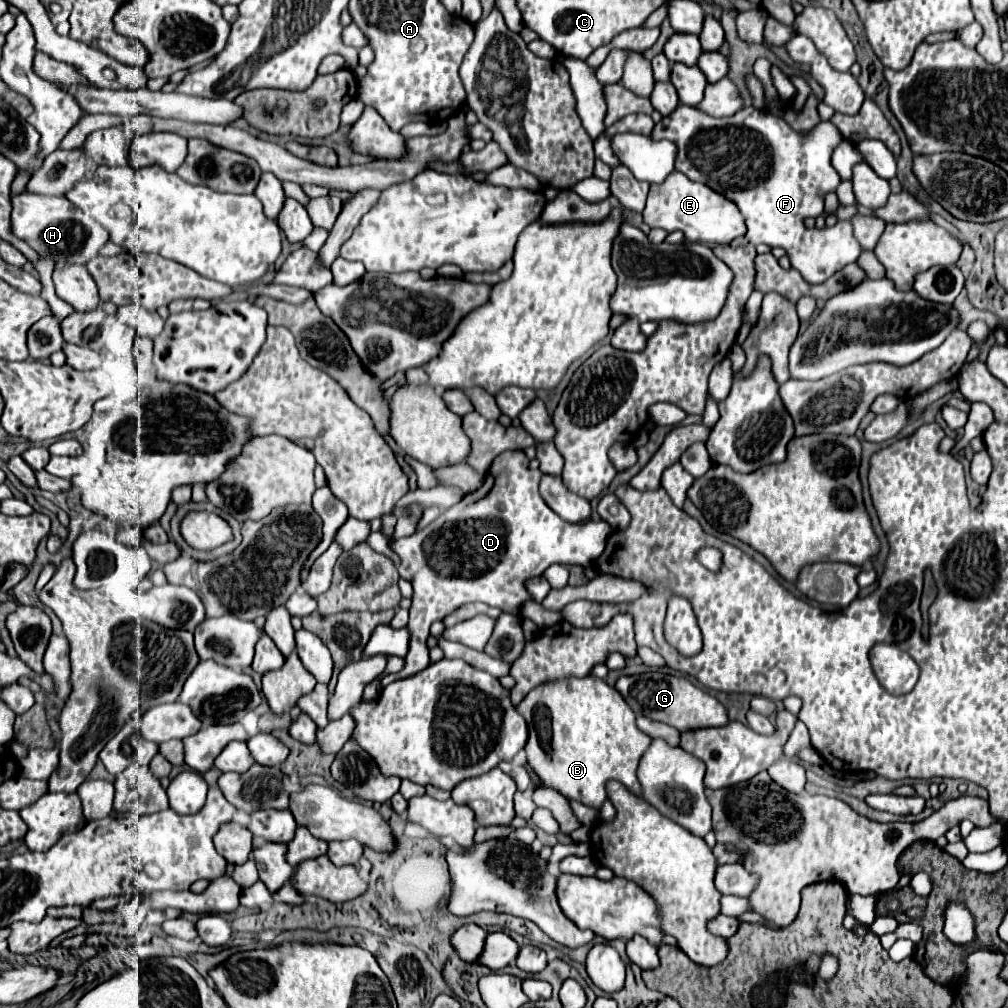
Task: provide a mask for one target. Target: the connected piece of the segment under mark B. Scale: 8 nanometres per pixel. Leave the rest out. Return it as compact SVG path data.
M569 676L569 680L539 684L523 698L517 712L521 712L529 728L525 746L529 766L547 788L593 808L605 802L607 780L617 780L637 796L641 794L635 772L651 738L635 726L633 710L605 680Z

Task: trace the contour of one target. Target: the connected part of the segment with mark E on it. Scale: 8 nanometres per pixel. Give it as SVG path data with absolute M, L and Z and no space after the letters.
M671 172L671 176L665 178L661 184L651 184L647 206L643 212L643 220L651 228L663 228L667 232L681 230L685 234L685 240L689 242L703 242L703 244L729 244L731 240L745 234L745 220L739 212L739 208L725 200L719 192L713 192L705 184L697 184L683 176L681 172Z

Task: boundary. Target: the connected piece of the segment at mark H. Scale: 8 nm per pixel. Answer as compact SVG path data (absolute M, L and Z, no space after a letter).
M29 192L13 198L11 230L17 238L25 240L37 254L67 264L87 264L91 258L99 256L99 250L109 240L109 232L93 218L83 214L77 206L73 206L67 198L39 196Z

